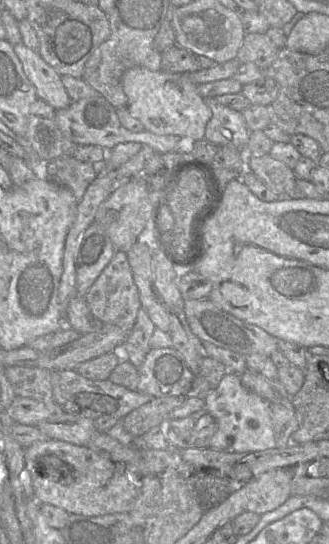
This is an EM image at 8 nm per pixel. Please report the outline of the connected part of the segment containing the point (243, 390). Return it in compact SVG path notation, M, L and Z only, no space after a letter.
M228 370L218 387L204 397L205 409L217 423L210 448L249 453L277 447L272 426L272 404L247 389L241 376Z

